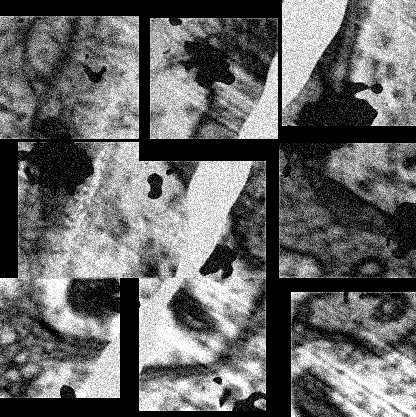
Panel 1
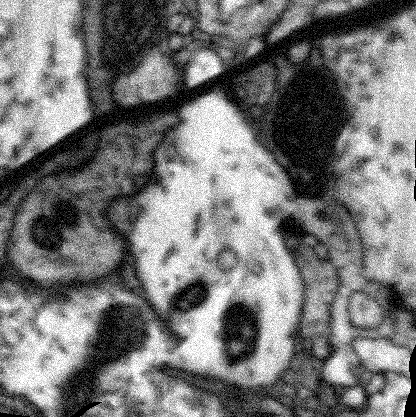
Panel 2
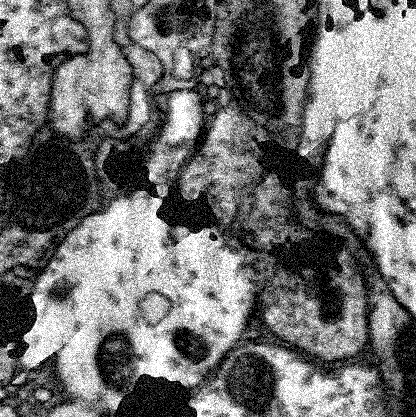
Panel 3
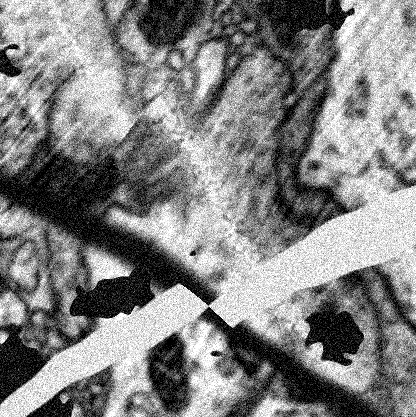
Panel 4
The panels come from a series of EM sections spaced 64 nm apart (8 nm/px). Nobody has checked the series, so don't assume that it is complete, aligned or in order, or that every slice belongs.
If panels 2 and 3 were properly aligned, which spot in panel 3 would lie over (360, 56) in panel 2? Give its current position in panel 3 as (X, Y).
(1, 121)

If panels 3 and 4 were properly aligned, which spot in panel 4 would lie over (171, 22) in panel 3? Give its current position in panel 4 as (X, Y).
(162, 24)

